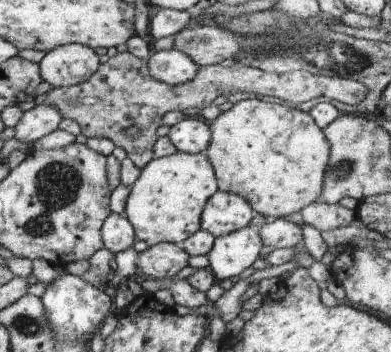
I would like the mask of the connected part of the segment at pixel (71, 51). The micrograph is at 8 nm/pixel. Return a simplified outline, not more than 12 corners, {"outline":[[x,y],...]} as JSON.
{"outline":[[83,44],[46,52],[38,63],[52,87],[88,80],[99,55]]}

